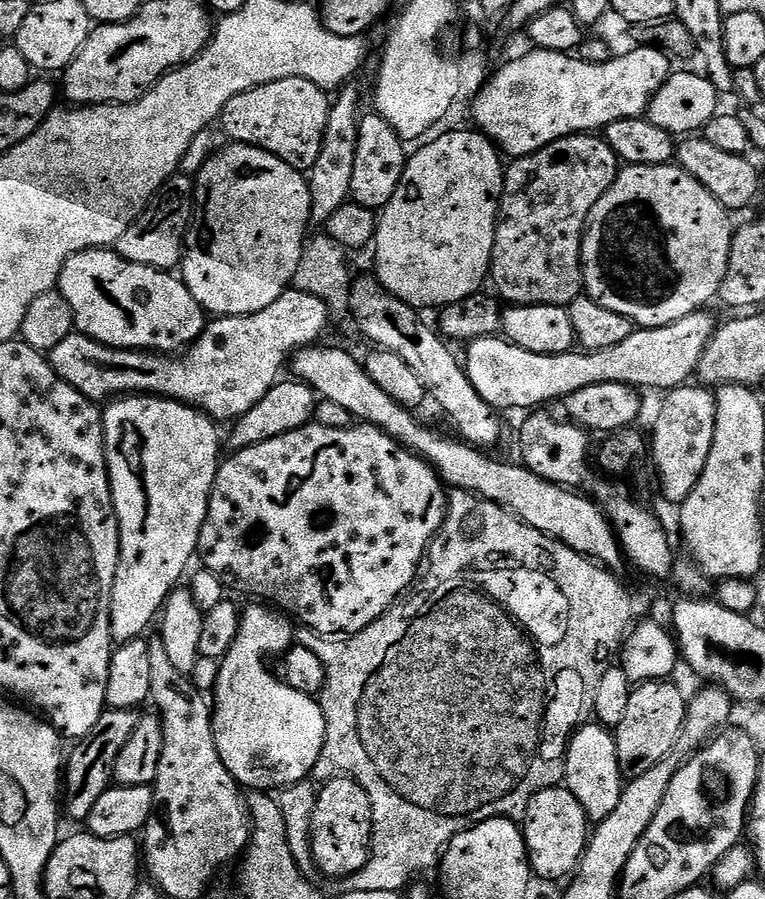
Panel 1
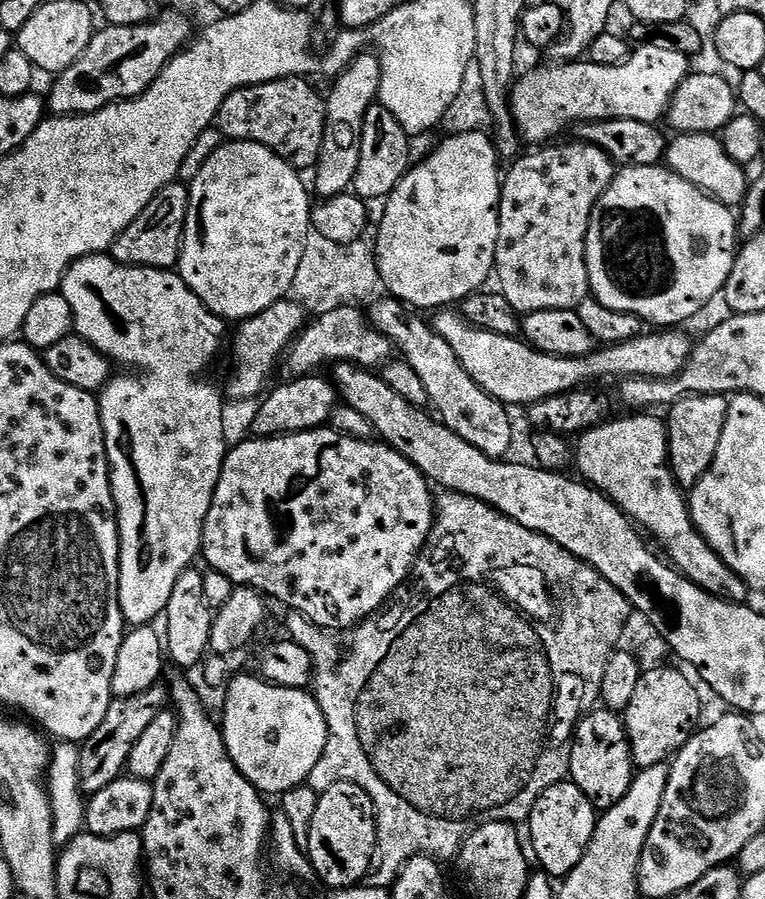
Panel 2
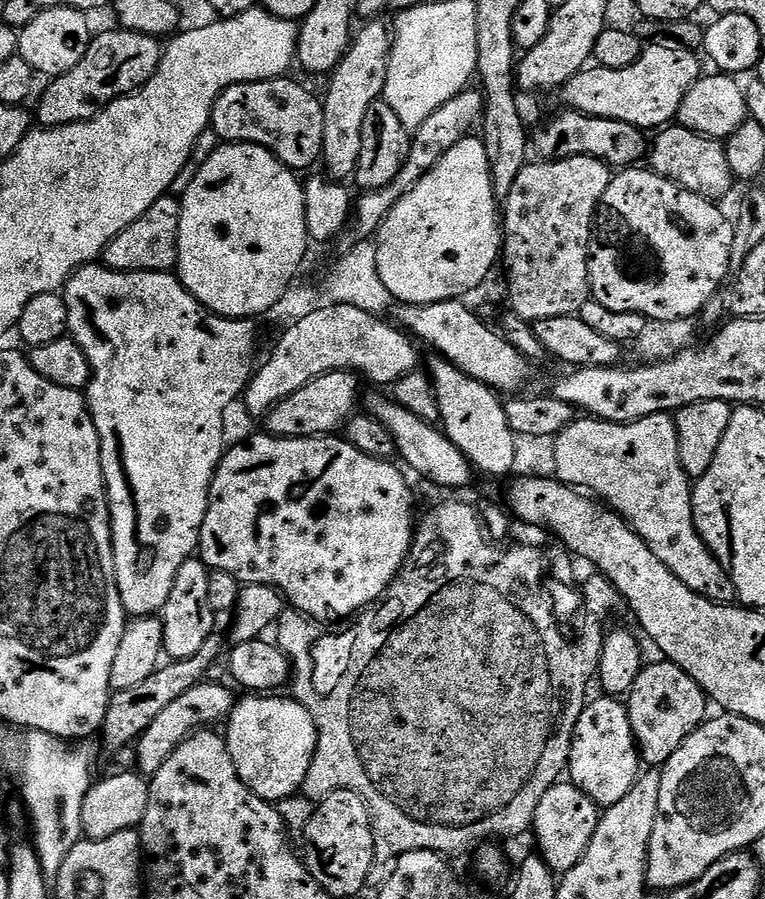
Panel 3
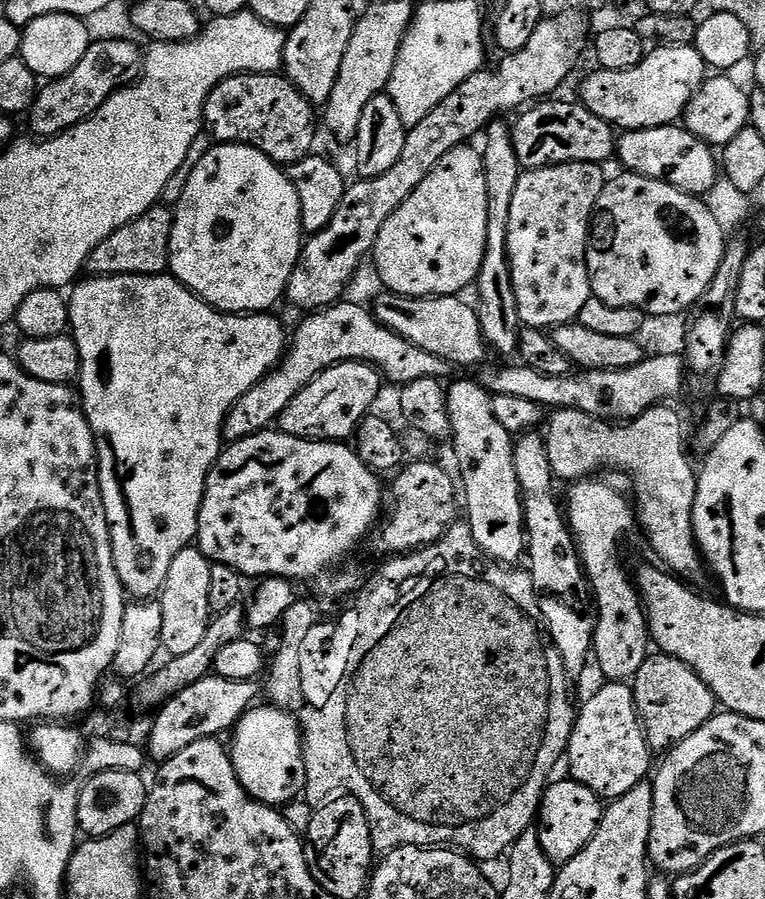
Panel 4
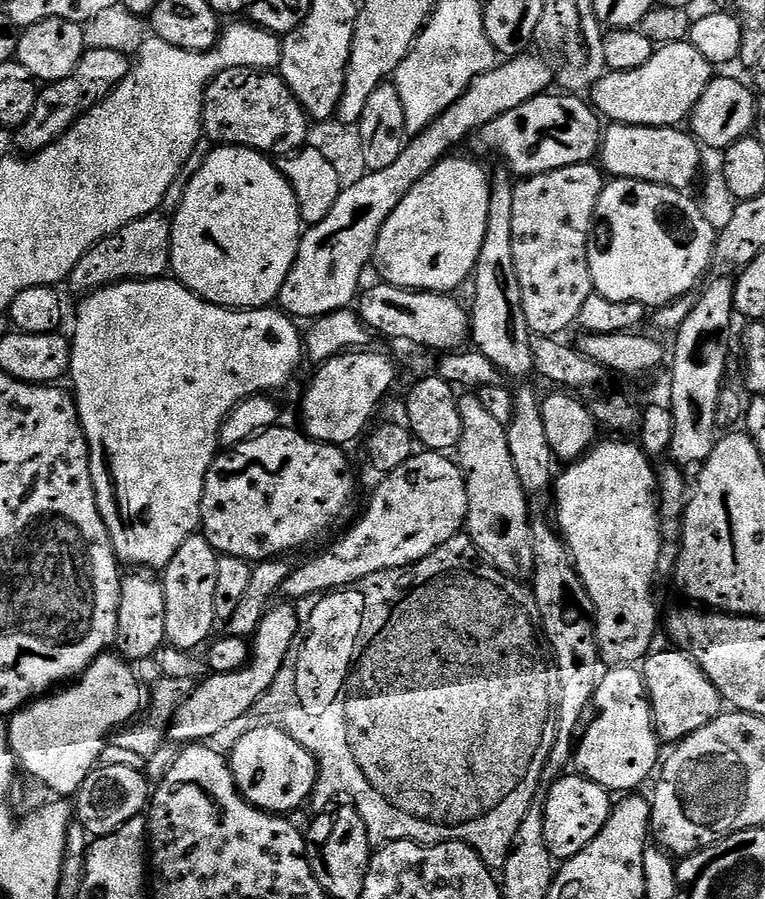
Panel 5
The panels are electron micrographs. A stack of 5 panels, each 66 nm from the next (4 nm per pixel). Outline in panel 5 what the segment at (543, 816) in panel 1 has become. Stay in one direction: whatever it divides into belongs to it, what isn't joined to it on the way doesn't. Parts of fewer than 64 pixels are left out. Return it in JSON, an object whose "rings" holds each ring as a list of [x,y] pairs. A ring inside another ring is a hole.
{"rings":[[[565,774],[551,781],[549,788],[552,789],[548,796],[543,797],[544,837],[553,861],[563,862],[586,850],[586,846],[598,838],[612,813],[614,796],[598,786],[598,782],[590,782],[579,774]]]}

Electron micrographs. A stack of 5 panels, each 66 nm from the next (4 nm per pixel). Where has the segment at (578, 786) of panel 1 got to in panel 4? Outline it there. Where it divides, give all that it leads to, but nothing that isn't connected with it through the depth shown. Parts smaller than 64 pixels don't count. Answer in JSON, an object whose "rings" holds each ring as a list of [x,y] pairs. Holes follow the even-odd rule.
{"rings":[[[608,682],[603,685],[605,688],[600,688],[588,701],[583,705],[582,703],[578,708],[578,715],[576,717],[576,725],[572,728],[572,737],[568,739],[568,751],[566,753],[566,765],[570,771],[571,779],[579,782],[582,786],[586,786],[590,790],[594,790],[594,794],[599,796],[601,801],[611,802],[618,799],[622,794],[626,794],[626,790],[634,790],[634,786],[645,783],[649,779],[650,773],[654,768],[654,753],[648,746],[648,739],[644,737],[644,728],[640,724],[640,716],[632,716],[632,711],[636,708],[634,700],[628,700],[628,695],[632,693],[631,687],[624,682]]]}

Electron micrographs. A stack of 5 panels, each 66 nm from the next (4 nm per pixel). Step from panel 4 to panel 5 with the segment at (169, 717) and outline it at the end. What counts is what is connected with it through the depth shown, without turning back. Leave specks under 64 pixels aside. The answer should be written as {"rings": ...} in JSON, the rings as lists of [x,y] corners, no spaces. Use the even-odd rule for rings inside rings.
{"rings":[[[277,603],[269,608],[258,626],[255,636],[250,640],[250,655],[247,664],[230,674],[212,674],[201,679],[193,691],[177,710],[167,735],[172,736],[177,745],[187,746],[197,742],[207,742],[218,730],[225,729],[236,718],[246,715],[247,711],[273,685],[278,672],[286,660],[291,644],[302,629],[297,609],[291,603]]]}

